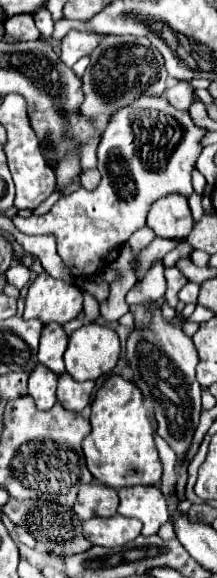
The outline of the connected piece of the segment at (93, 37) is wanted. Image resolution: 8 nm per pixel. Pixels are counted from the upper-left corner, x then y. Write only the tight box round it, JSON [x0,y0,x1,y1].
[60,31,102,67]

